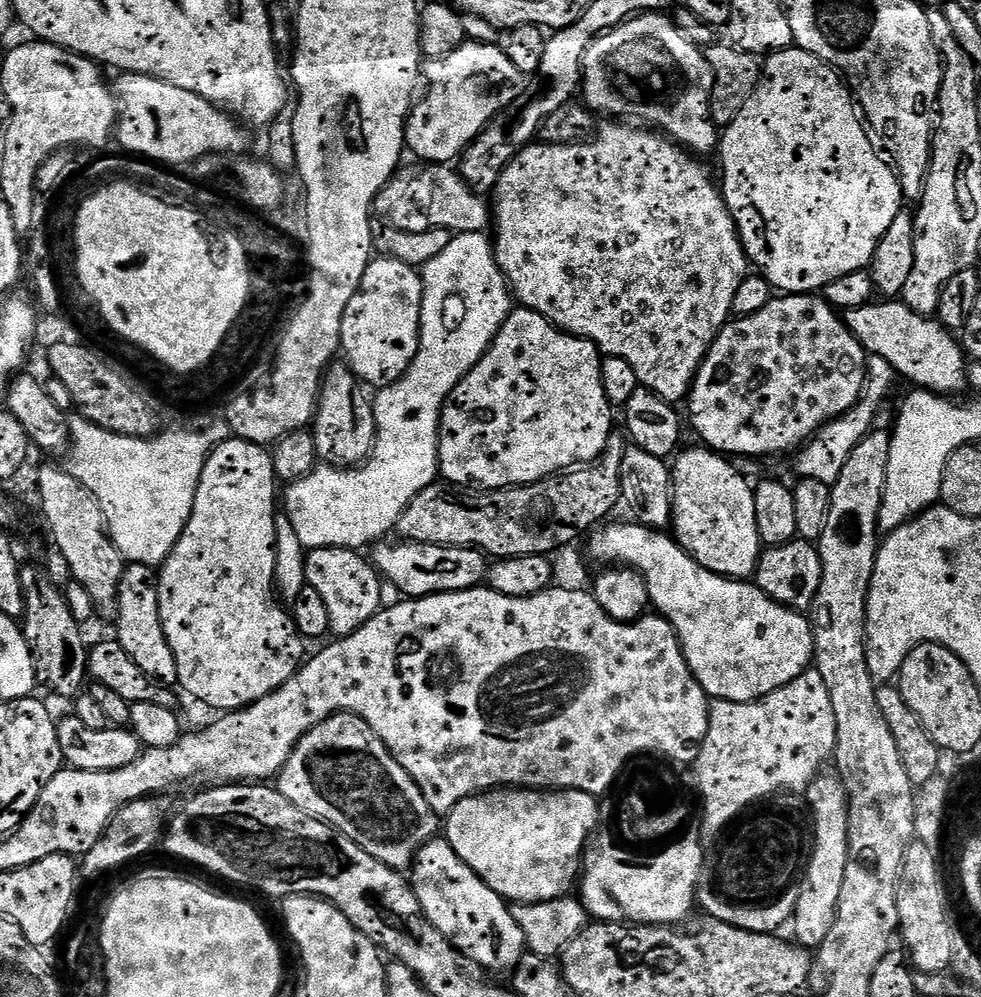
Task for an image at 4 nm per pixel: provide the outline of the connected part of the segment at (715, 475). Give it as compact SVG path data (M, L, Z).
M707 446L699 447L681 451L675 457L676 465L671 465L671 531L676 543L706 570L730 580L748 580L756 575L756 562L762 551L754 522L753 485L744 481L731 459Z

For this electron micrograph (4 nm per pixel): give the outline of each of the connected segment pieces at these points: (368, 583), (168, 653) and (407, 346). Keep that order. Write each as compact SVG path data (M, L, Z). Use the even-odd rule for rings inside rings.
M313 548L305 555L305 578L307 587L318 590L318 595L326 602L326 610L330 610L330 632L333 637L343 638L354 634L366 622L370 622L376 617L376 613L381 611L380 604L380 584L382 577L376 571L371 559L364 560L359 551L350 548Z
M128 564L125 567L122 582L118 586L118 610L114 627L115 639L120 641L126 654L134 658L134 663L150 679L169 686L177 683L178 666L174 662L174 650L170 650L170 642L166 642L166 634L162 630L157 569L145 564Z
M373 258L368 264L366 274L360 283L360 289L350 298L350 306L346 306L346 314L342 318L342 334L340 347L346 353L347 363L361 381L373 384L373 389L387 388L406 374L406 370L414 362L420 345L420 315L422 314L422 298L424 297L424 281L421 273L415 268L406 266L406 262Z

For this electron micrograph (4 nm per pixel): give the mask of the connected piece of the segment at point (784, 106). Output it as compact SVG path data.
M793 46L771 53L763 61L760 81L731 127L723 133L724 157L720 168L732 176L740 175L744 188L751 186L752 176L780 176L784 188L808 188L796 204L789 206L792 216L768 216L771 206L756 200L744 205L732 202L728 206L744 244L744 253L755 267L757 264L761 268L757 269L777 293L816 294L830 282L871 265L878 242L890 230L890 222L897 214L896 200L903 201L904 192L895 167L876 153L867 131L845 77L825 60Z

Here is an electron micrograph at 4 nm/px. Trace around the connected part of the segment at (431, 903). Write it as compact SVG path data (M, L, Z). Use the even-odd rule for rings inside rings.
M430 839L416 851L410 869L410 883L416 891L425 918L465 961L473 960L478 967L488 972L507 973L515 969L516 963L526 955L523 931L511 917L504 897L490 890L484 879L472 872L462 858L458 858L447 839Z

